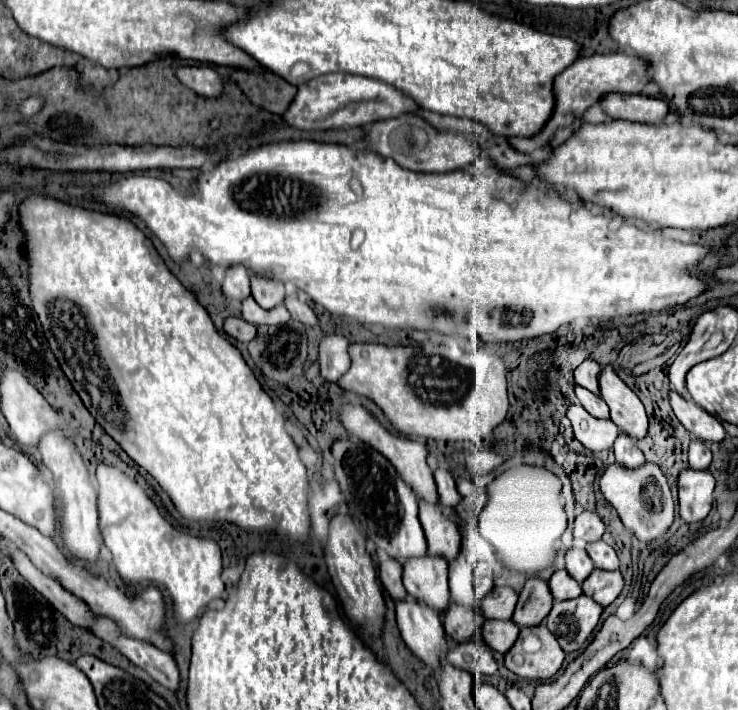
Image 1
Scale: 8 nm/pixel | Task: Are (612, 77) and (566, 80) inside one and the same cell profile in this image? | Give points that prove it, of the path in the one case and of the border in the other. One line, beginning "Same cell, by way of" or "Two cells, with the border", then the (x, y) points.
Same cell, by way of (612, 76), (595, 64)

